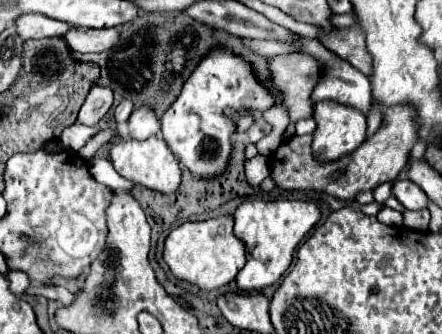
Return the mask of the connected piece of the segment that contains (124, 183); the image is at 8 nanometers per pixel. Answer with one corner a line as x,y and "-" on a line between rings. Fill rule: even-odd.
95,157
89,166
89,172
95,180
113,190
131,190
136,185
118,174
106,158

